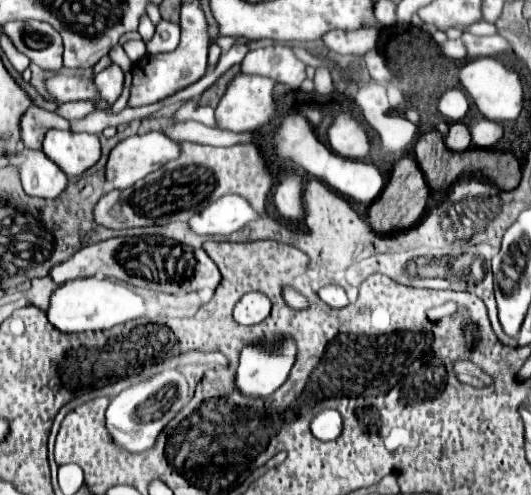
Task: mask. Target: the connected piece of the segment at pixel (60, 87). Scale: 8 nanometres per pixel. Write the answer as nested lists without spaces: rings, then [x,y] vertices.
[[[57,72],[45,80],[45,88],[57,104],[91,100],[99,110],[111,110],[111,104],[99,96],[99,90],[91,76],[65,76]]]

